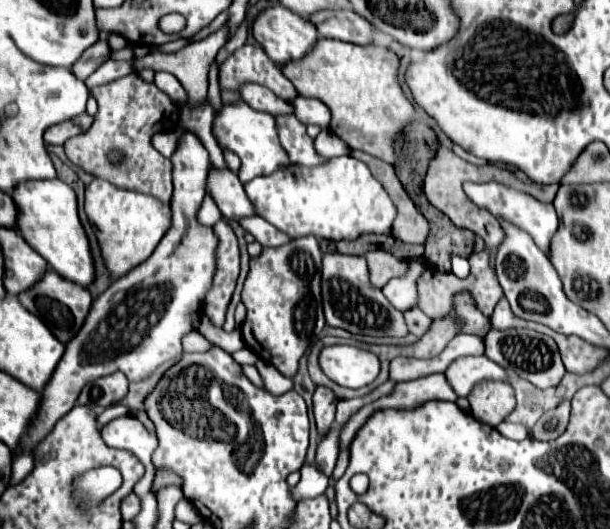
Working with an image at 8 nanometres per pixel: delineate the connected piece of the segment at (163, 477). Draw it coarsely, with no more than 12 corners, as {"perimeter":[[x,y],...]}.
{"perimeter":[[157,470],[153,490],[161,484],[181,486],[181,478],[173,472]]}

